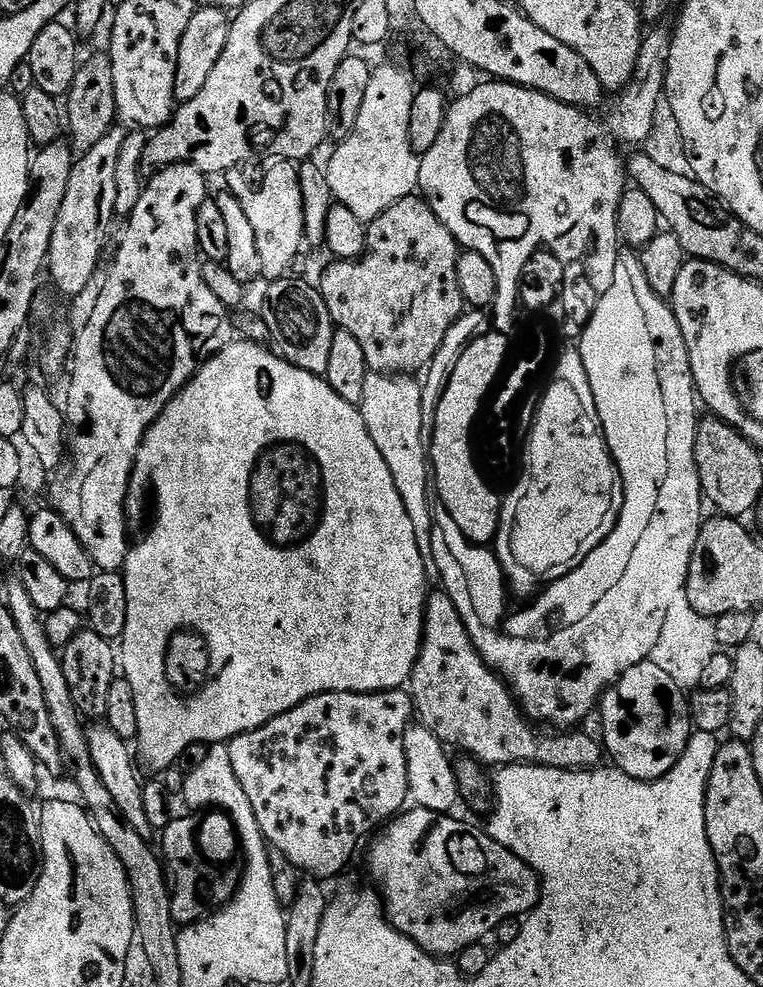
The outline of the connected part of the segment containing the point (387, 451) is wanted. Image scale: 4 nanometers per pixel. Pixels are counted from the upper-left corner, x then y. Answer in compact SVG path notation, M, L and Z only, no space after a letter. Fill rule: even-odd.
M372 372L366 378L366 386L362 390L362 402L358 407L366 422L366 430L370 430L370 438L374 438L374 446L382 450L382 458L386 458L386 466L390 466L394 486L398 486L398 494L402 494L402 506L406 506L406 514L410 514L410 522L414 522L414 534L418 538L418 550L422 550L422 566L428 575L429 585L436 586L440 584L440 571L438 562L434 558L432 502L430 491L428 492L428 456L424 453L426 442L422 438L423 393L421 381L412 376L386 376L383 372Z

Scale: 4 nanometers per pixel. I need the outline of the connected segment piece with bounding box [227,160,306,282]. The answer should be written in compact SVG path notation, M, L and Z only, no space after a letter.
M276 160L269 164L272 165L260 172L260 192L248 192L248 176L244 170L229 175L227 187L238 198L254 230L254 239L258 241L258 258L262 258L261 277L265 281L275 282L289 275L292 263L301 255L303 248L300 247L305 247L306 241L302 186L297 165L290 160Z

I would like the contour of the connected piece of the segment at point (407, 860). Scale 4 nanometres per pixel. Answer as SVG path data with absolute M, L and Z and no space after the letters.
M419 806L409 807L383 825L368 852L368 868L381 884L388 921L419 948L441 958L459 956L462 949L481 943L483 936L491 937L504 919L523 917L540 900L540 875L529 864L506 850L487 831L479 832L474 825L454 817Z

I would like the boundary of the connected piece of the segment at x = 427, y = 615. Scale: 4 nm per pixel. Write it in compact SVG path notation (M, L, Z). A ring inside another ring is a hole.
M443 590L429 591L428 600L424 603L424 641L418 654L418 662L412 671L410 695L415 715L423 727L431 730L445 746L461 748L461 753L484 766L507 766L523 762L544 764L547 768L583 770L597 767L603 761L600 759L605 759L606 756L601 741L580 732L584 730L552 731L547 727L537 726L524 715L504 677L499 672L493 672L481 658L480 651L472 645L467 626L458 614L458 606L454 606L452 599Z

